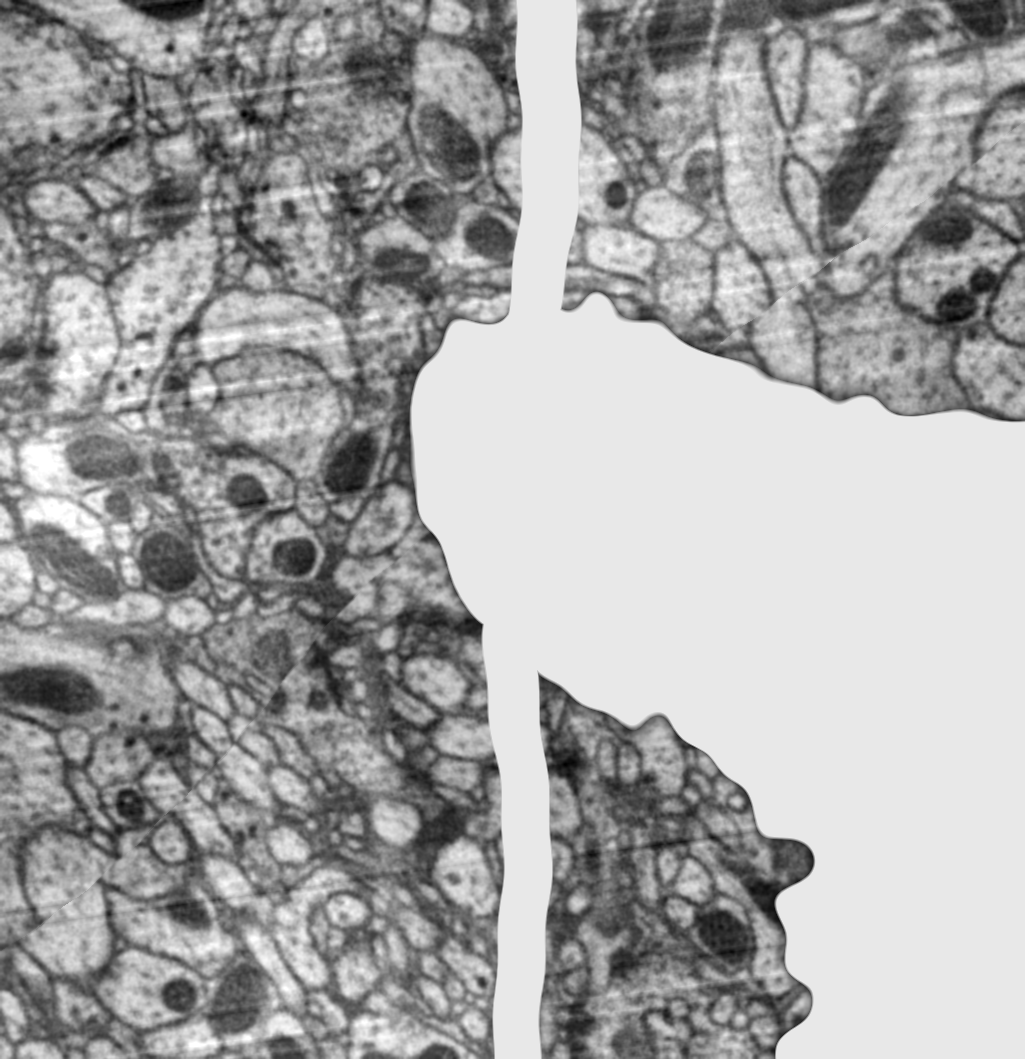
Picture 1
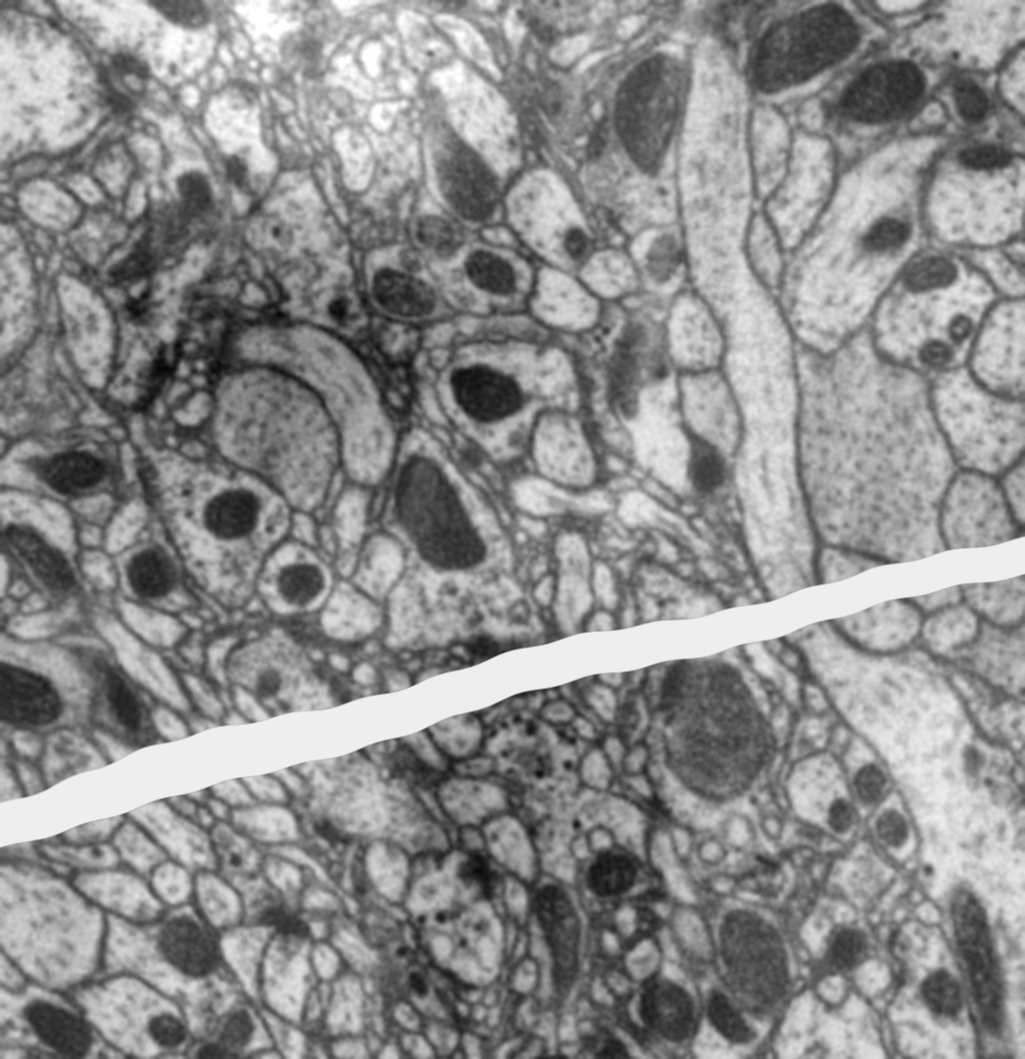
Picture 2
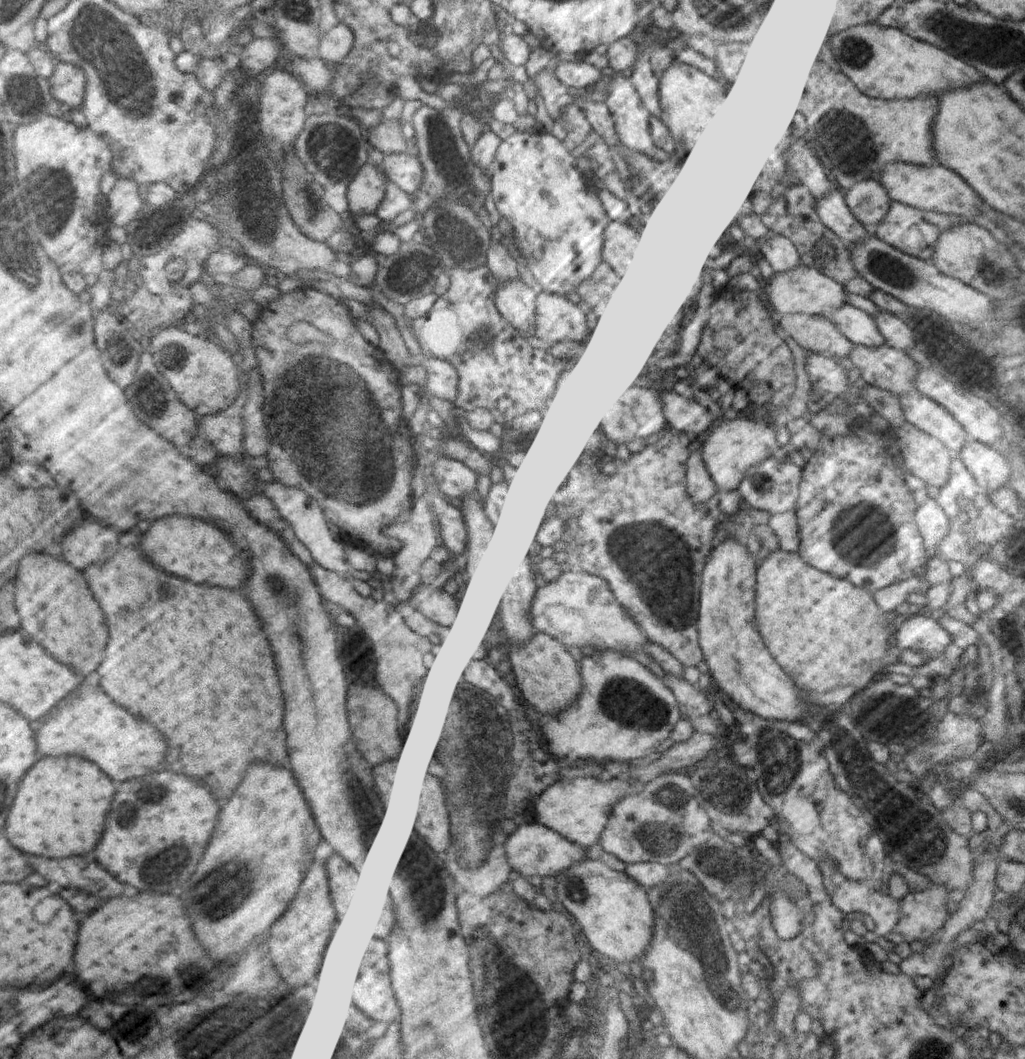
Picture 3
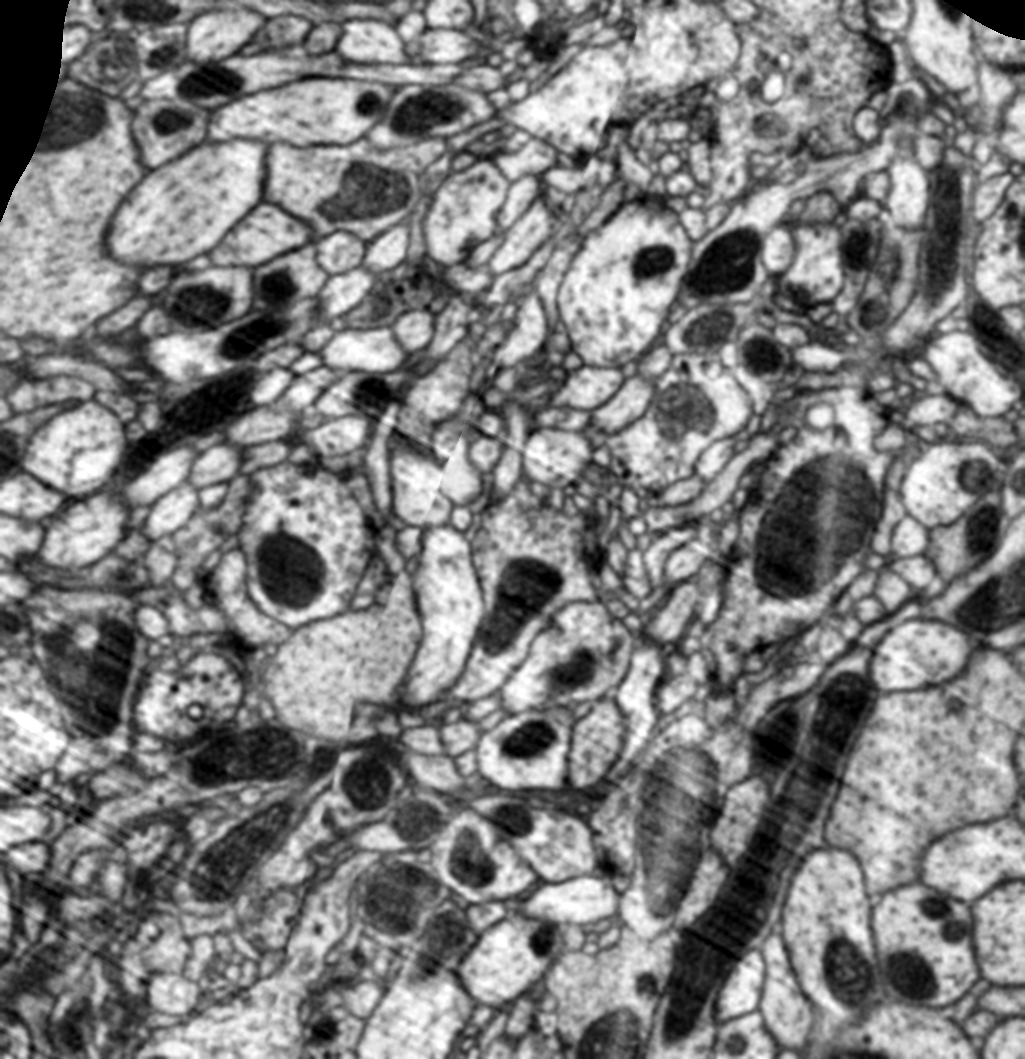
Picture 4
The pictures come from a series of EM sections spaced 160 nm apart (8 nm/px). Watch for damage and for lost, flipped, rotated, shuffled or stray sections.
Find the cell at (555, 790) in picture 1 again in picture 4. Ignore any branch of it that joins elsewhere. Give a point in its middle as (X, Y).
(628, 403)

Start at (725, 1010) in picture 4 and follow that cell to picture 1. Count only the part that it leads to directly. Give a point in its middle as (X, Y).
(801, 189)

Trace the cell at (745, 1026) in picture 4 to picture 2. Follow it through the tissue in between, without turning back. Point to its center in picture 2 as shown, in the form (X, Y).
(768, 138)

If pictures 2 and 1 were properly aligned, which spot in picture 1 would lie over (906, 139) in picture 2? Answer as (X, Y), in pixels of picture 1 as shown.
(937, 75)

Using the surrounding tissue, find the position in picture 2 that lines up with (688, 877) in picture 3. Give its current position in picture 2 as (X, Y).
(456, 212)

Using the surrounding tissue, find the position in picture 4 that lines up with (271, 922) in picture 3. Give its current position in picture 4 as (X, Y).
(809, 1017)

